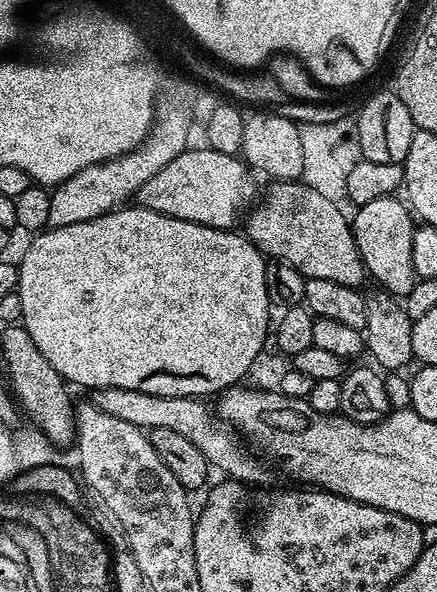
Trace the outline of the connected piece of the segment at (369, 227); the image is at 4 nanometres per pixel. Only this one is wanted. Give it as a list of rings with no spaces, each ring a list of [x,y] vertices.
[[[397,196],[372,199],[372,203],[357,206],[355,217],[352,217],[354,242],[366,265],[366,272],[371,278],[379,281],[385,292],[398,299],[405,299],[412,292],[416,282],[414,271],[414,231],[415,218],[405,200]]]

